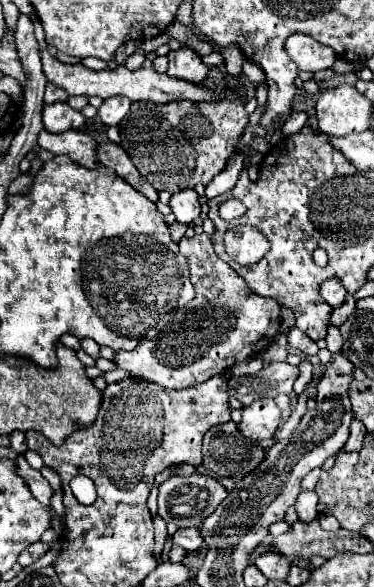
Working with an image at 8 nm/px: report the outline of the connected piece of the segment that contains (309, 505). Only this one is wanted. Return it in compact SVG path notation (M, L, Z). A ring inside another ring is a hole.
M300 491L294 507L298 511L298 517L306 523L310 523L312 519L318 517L318 511L316 511L316 503L318 503L318 495L316 491Z

